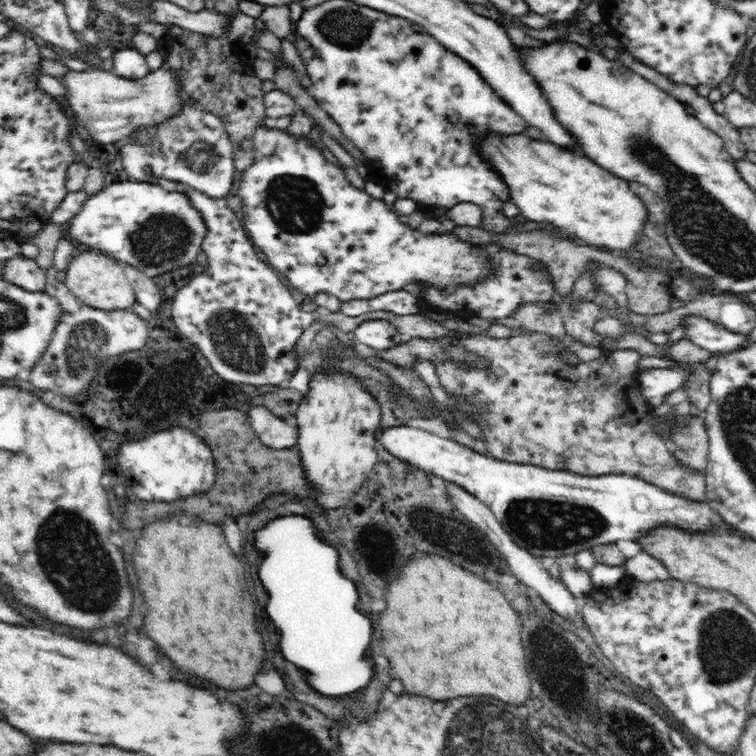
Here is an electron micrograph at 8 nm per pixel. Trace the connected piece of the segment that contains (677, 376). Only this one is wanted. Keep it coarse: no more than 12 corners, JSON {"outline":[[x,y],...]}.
{"outline":[[690,367],[640,370],[641,395],[657,407]]}

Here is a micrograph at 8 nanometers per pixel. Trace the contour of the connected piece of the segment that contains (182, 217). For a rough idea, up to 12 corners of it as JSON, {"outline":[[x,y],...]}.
{"outline":[[110,179],[65,237],[154,278],[207,233],[181,192]]}

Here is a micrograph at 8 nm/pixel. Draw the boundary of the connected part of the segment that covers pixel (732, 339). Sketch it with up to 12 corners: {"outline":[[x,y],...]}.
{"outline":[[704,317],[681,322],[685,338],[710,353],[742,349],[744,334]]}

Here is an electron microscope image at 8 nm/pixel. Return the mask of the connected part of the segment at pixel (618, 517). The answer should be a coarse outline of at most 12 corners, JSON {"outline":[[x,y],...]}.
{"outline":[[408,425],[392,456],[473,494],[516,545],[576,555],[724,525],[636,475],[504,462]]}

